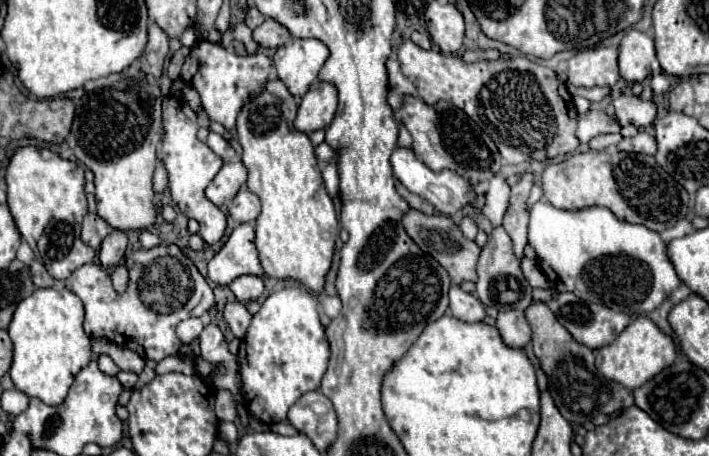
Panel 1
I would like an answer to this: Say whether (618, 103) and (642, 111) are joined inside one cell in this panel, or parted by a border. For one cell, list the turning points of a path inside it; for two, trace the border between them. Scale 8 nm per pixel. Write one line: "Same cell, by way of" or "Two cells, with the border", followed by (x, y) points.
Same cell, by way of (630, 109)

